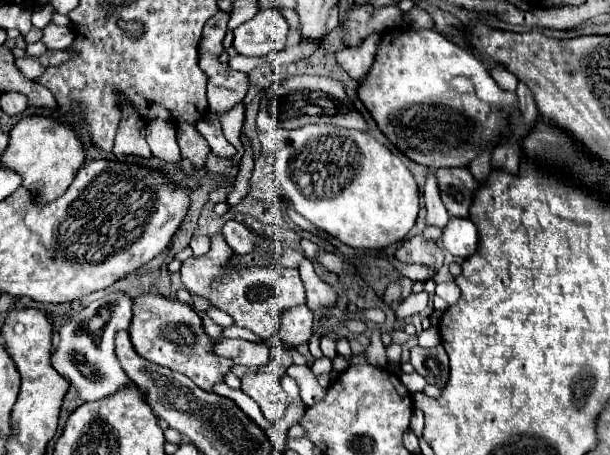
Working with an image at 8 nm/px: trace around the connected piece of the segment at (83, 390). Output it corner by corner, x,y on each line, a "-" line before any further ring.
108,293
98,301
92,301
56,331
58,343
52,351
52,367
76,389
82,401
100,401
132,383
114,355
114,335
130,327
130,313
132,297

